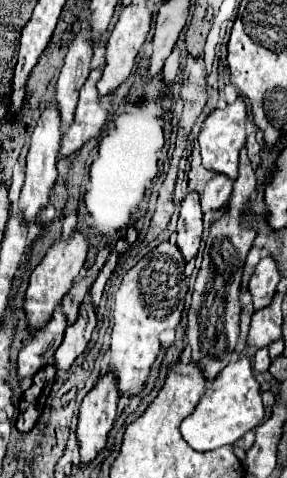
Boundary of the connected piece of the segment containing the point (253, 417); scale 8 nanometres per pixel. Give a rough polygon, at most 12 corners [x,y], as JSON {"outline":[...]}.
{"outline":[[249,358],[227,364],[181,422],[193,450],[233,444],[263,420]]}

